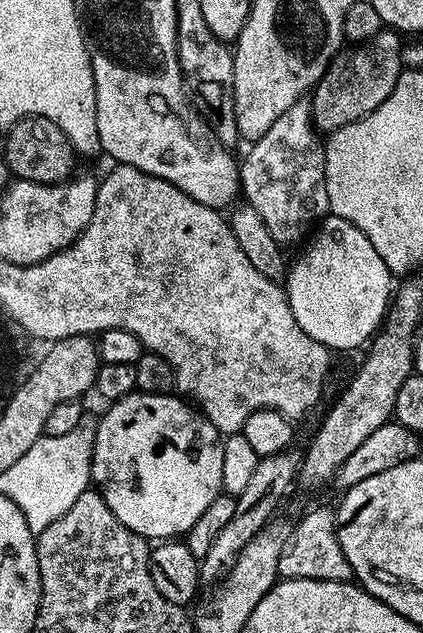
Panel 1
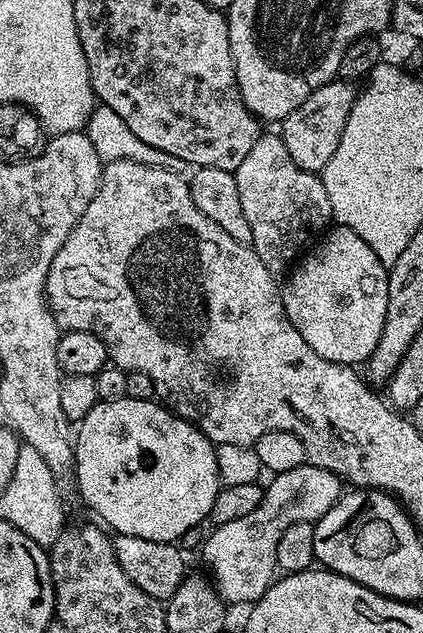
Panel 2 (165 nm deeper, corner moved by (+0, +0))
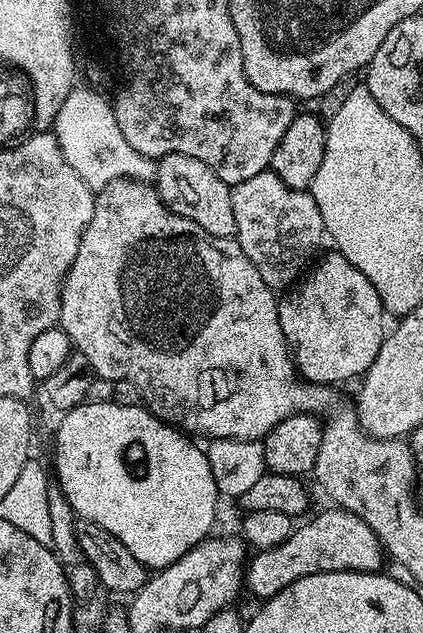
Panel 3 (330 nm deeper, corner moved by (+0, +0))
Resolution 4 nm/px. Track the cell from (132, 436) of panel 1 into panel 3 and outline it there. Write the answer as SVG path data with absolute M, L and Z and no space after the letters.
M85 402L77 408L72 408L69 412L63 413L59 418L61 419L60 425L56 428L56 472L54 468L54 480L70 502L72 511L81 521L96 524L102 530L114 534L114 538L118 538L118 542L122 542L122 546L126 546L126 550L130 550L130 554L134 554L134 558L138 558L138 562L142 562L144 567L149 570L159 570L178 562L195 544L208 539L213 531L212 523L216 520L218 493L214 474L210 470L207 451L203 447L199 448L195 444L197 441L191 435L185 434L179 428L173 428L170 424L165 424L163 420L152 415L144 406L135 408L134 406L118 406L111 402L106 404Z

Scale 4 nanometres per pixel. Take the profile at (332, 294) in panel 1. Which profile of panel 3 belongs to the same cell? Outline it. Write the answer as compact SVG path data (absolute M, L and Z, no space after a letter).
M331 255L325 260L317 259L307 275L287 293L289 296L279 301L282 334L292 353L295 371L307 383L325 386L337 386L343 380L352 380L355 376L356 379L363 377L374 362L386 335L384 304L370 280L345 256Z

